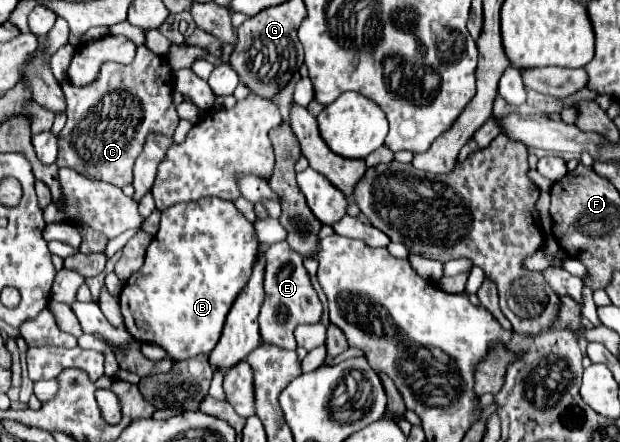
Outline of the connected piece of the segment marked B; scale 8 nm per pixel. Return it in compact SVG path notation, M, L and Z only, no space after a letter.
M204 197L192 203L178 203L162 211L160 231L146 251L146 261L124 285L120 305L126 329L140 343L156 343L176 359L190 359L200 353L210 353L222 333L226 313L230 311L236 295L250 279L252 265L258 253L258 239L252 223L234 207L232 201L220 197Z

